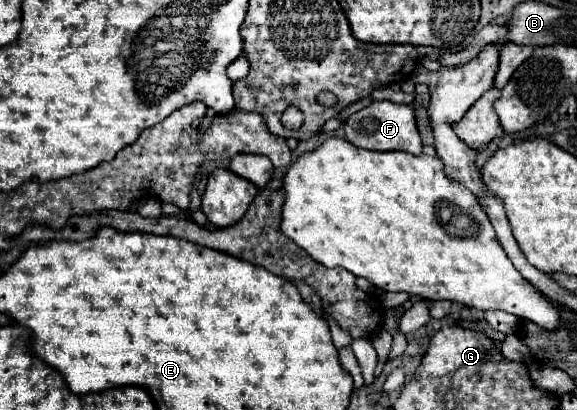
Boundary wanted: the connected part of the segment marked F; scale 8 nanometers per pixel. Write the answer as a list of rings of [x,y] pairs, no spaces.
[[[373,101],[369,107],[353,113],[345,121],[345,135],[355,147],[371,149],[371,151],[407,151],[419,155],[423,151],[423,143],[415,123],[415,111],[411,105],[397,105],[391,101]]]

